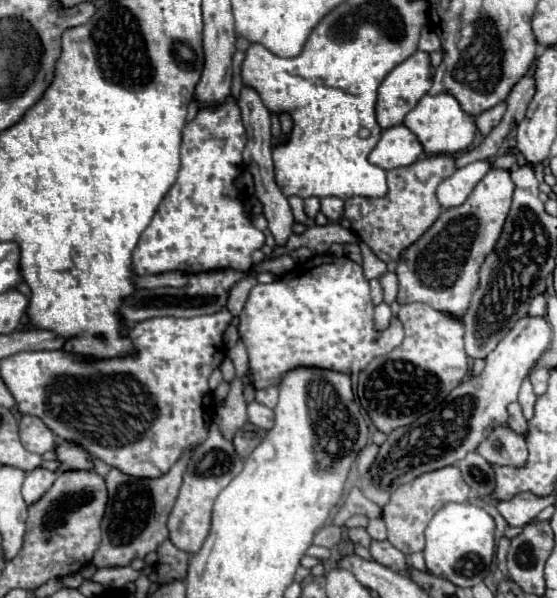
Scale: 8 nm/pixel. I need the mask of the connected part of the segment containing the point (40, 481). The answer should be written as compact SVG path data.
M42 467L30 471L26 475L26 479L24 479L24 485L22 485L22 497L24 497L24 501L28 505L34 503L34 501L38 501L50 489L50 485L56 481L56 477L58 477L56 471L48 471L48 469L42 469Z

